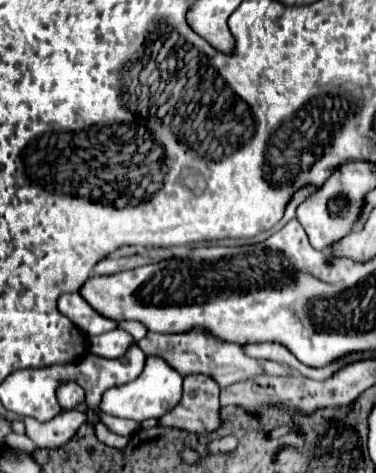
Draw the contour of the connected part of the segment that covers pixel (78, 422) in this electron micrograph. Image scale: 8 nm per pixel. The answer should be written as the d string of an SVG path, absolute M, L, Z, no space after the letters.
M63 411L47 423L29 417L25 419L27 437L31 437L41 449L57 449L65 445L69 439L73 439L73 435L83 423L87 423L87 415L79 411Z

